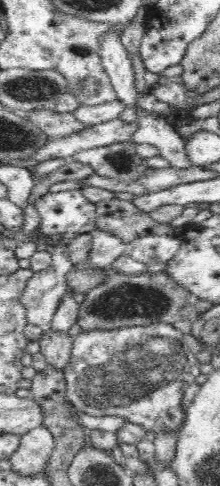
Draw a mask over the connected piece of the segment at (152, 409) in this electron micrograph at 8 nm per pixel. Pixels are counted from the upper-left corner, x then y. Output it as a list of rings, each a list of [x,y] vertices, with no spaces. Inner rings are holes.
[[[165,323],[145,327],[81,332],[72,347],[69,365],[64,369],[66,399],[77,412],[91,416],[119,416],[131,423],[145,426],[154,435],[159,431],[179,431],[185,421],[181,410],[183,393],[201,374],[201,362],[186,345],[184,333]]]

